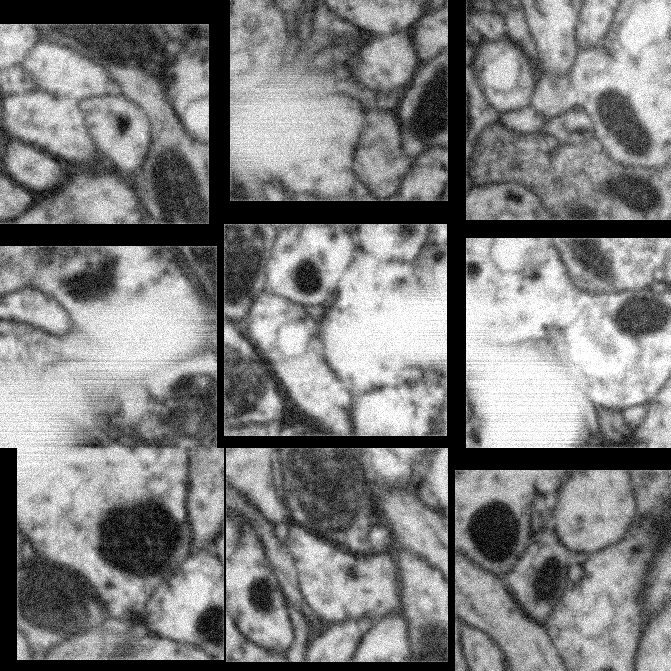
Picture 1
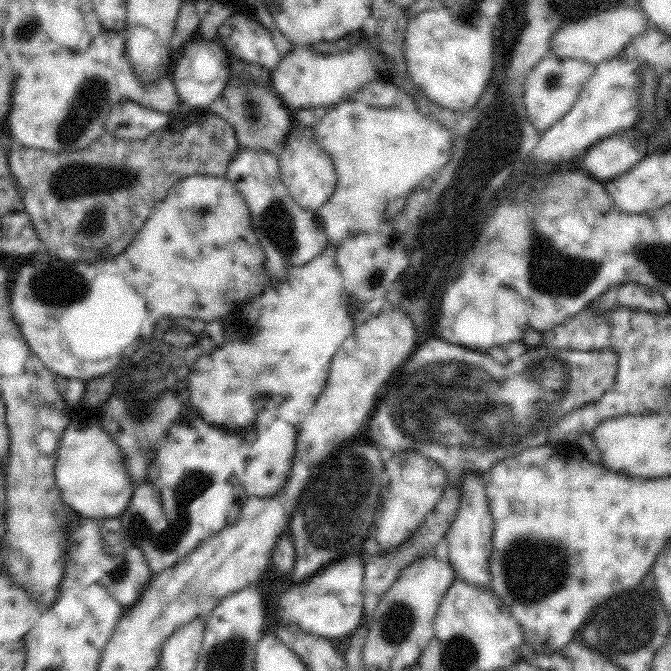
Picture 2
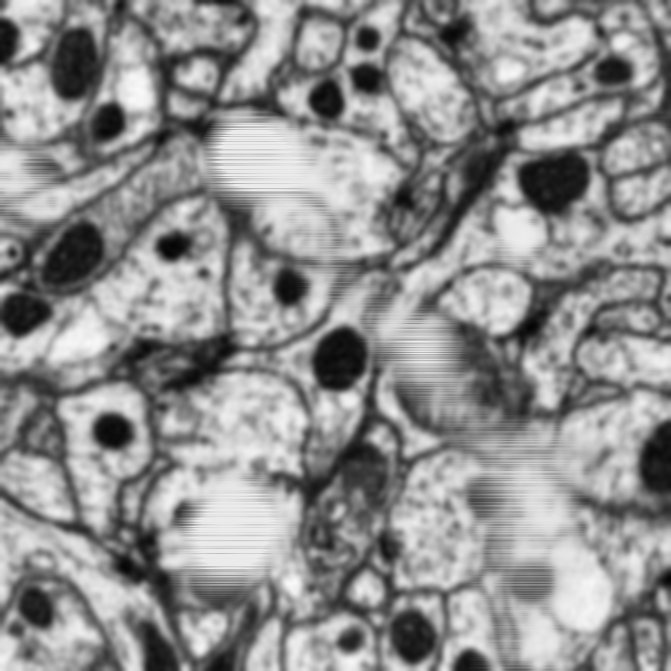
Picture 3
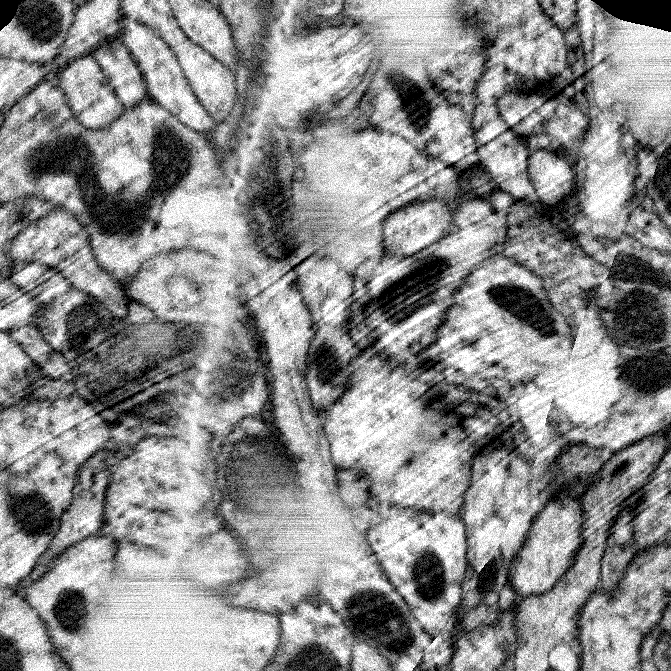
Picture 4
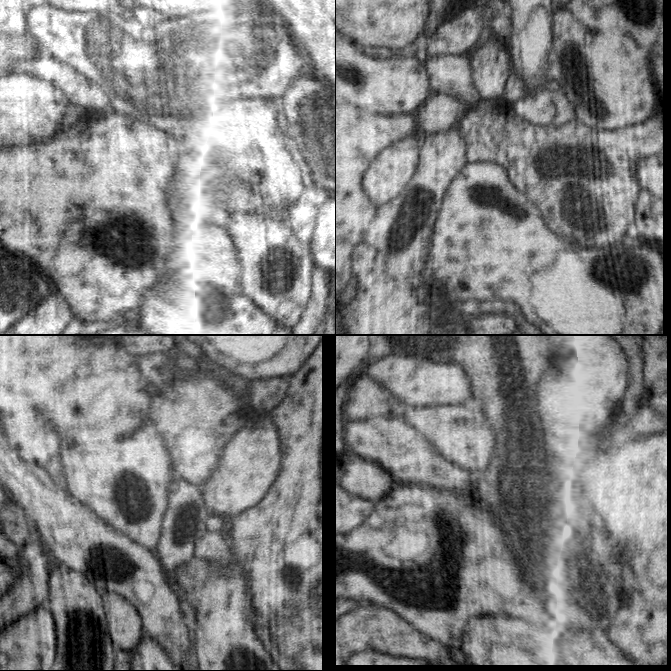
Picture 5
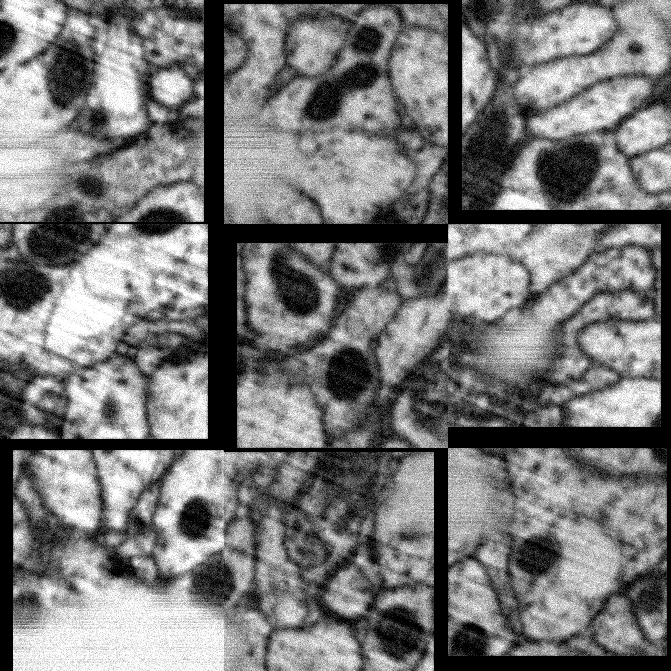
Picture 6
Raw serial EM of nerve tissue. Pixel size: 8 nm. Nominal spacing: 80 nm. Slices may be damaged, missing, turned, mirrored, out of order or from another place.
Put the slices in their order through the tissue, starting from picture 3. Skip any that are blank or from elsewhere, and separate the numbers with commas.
3, 6, 4, 5, 2, 1

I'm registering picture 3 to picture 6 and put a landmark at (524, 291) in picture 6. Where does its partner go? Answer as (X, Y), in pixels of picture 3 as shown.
(532, 307)

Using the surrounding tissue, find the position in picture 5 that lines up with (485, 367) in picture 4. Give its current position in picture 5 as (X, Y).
(483, 272)

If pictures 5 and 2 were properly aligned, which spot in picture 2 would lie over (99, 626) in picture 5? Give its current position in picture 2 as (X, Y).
(211, 657)

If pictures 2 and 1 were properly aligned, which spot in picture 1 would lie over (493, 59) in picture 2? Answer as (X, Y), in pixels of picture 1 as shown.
(176, 95)

